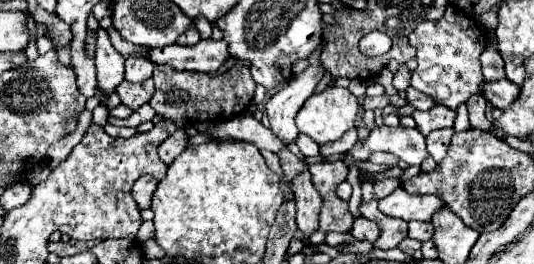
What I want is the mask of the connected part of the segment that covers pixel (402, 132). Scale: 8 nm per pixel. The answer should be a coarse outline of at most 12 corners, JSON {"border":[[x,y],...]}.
{"border":[[374,127],[350,149],[356,163],[388,151],[408,165],[428,157],[418,129]]}

